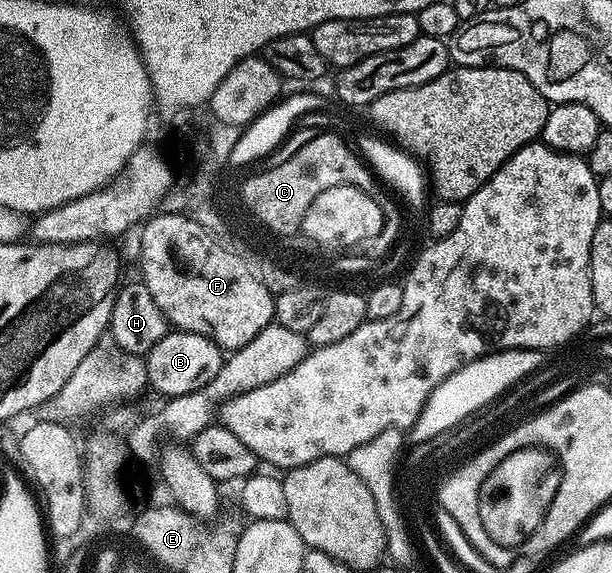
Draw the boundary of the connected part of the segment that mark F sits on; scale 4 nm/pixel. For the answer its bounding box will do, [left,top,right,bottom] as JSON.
[142,211,274,351]

